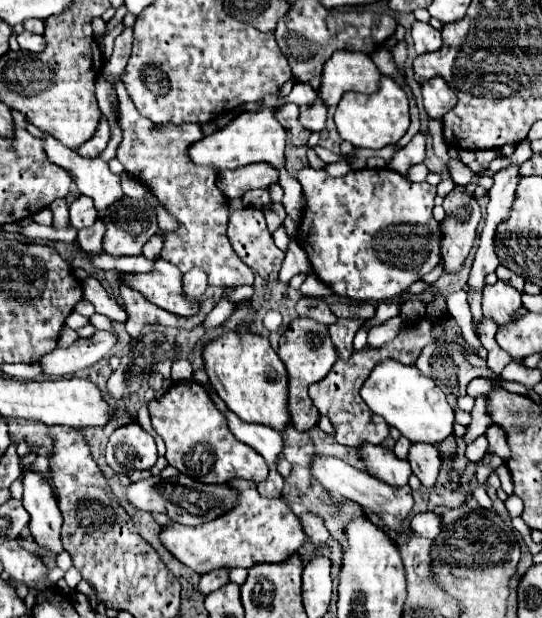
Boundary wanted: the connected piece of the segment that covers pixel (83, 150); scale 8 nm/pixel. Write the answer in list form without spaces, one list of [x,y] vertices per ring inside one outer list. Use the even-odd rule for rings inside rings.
[[[103,115],[101,121],[99,121],[99,125],[97,125],[95,135],[93,135],[89,141],[85,141],[77,151],[79,151],[83,157],[93,159],[93,157],[97,157],[97,155],[107,147],[107,141],[109,141],[109,123],[107,123],[107,117]]]

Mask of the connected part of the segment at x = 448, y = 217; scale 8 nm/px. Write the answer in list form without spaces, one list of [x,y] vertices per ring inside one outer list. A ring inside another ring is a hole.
[[[455,187],[443,201],[443,209],[445,209],[445,219],[441,221],[441,263],[443,269],[447,273],[459,273],[473,243],[477,237],[477,223],[481,219],[481,211],[479,211],[479,203],[475,197],[467,195],[463,189]]]

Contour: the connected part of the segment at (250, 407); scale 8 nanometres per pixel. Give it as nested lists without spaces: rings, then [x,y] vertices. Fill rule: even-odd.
[[[231,331],[231,337],[225,337],[225,341],[205,343],[203,363],[211,387],[237,417],[283,431],[283,427],[289,423],[287,371],[267,337],[251,331]]]

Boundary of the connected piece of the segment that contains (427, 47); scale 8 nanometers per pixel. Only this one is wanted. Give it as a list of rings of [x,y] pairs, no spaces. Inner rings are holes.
[[[415,21],[415,23],[413,23],[413,29],[411,29],[411,35],[413,35],[413,41],[415,41],[415,51],[417,51],[419,55],[437,51],[437,49],[441,49],[441,45],[443,45],[443,41],[441,41],[441,31],[435,29],[435,27],[431,27],[429,23]]]

